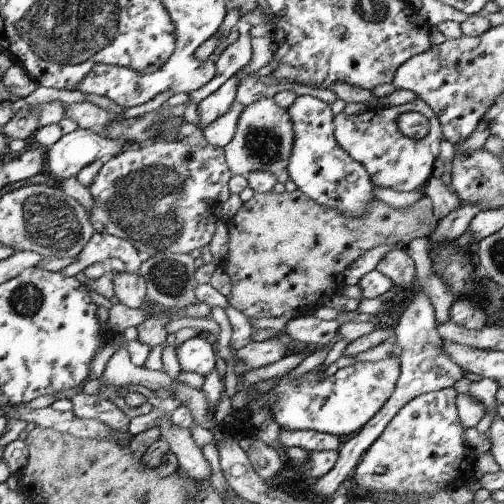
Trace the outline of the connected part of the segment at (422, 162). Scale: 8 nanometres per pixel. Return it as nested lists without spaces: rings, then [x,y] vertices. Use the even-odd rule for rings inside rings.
[[[421,99],[392,107],[369,108],[358,115],[337,113],[332,120],[332,129],[337,144],[353,159],[362,164],[370,176],[370,182],[377,186],[407,192],[421,186],[431,176],[433,160],[440,151],[440,124],[435,113]],[[419,113],[429,123],[427,134],[420,139],[403,137],[395,123],[395,115]]]

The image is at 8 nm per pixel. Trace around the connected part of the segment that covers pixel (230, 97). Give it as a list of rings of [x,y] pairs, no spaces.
[[[234,74],[197,104],[197,112],[199,112],[197,126],[200,130],[229,108],[229,105],[234,101],[237,84],[238,81]]]

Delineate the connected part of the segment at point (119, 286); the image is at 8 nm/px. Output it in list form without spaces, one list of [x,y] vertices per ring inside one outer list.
[[[115,273],[112,276],[114,296],[121,304],[141,309],[147,302],[144,278],[138,273]]]

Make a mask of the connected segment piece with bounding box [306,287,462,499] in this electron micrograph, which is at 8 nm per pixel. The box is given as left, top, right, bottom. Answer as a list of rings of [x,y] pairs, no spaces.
[[[415,287],[413,297],[407,302],[405,310],[401,312],[401,315],[396,320],[397,324],[393,334],[395,336],[395,352],[397,352],[400,360],[400,373],[393,392],[383,403],[383,406],[361,427],[361,430],[340,446],[334,467],[322,477],[307,481],[306,489],[314,494],[328,496],[333,499],[337,486],[341,484],[347,472],[353,466],[356,466],[357,460],[375,442],[375,439],[381,434],[386,424],[404,404],[407,404],[407,401],[421,393],[437,392],[438,390],[452,387],[462,377],[462,370],[459,366],[447,354],[443,354],[440,349],[443,341],[436,331],[433,307],[429,303],[429,297],[423,291]]]

